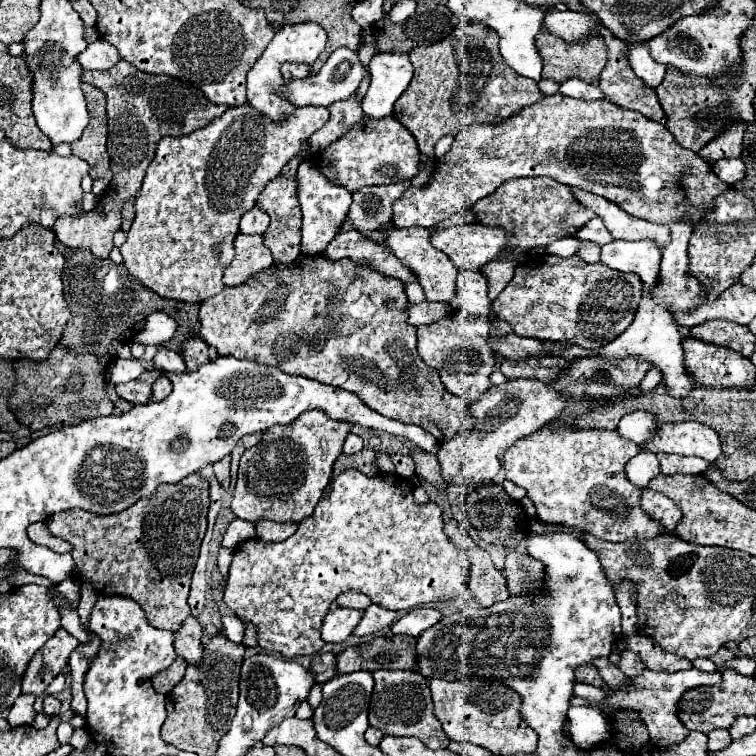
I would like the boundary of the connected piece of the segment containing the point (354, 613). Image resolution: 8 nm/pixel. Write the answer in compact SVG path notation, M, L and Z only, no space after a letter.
M336 608L330 610L324 618L322 624L322 640L324 642L342 642L346 640L356 624L360 622L362 612L360 610L350 610L350 608Z

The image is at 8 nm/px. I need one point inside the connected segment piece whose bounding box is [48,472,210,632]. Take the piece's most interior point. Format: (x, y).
(148, 552)

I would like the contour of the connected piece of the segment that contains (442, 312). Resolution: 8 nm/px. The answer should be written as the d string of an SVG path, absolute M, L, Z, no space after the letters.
M422 302L422 304L410 304L408 306L408 322L412 326L432 324L434 320L440 320L448 314L450 306L444 302Z

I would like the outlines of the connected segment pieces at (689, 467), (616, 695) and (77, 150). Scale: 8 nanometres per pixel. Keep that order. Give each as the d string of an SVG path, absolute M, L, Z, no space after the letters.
M658 454L662 474L702 474L708 462L692 456L676 456L676 454Z
M690 668L690 670L682 670L682 672L652 672L652 670L644 670L642 674L634 676L634 678L626 678L626 686L620 690L610 690L604 708L632 708L636 712L642 714L646 728L650 732L650 740L652 744L656 744L658 748L666 748L670 744L682 742L688 736L688 728L684 728L678 720L676 708L678 708L678 700L680 696L694 686L702 686L702 684L718 684L722 680L720 672L704 672Z
M82 82L80 88L88 102L90 124L86 126L82 138L72 142L70 148L72 154L88 162L92 178L102 178L110 182L112 172L110 172L110 158L106 152L106 96L102 90L86 82Z

